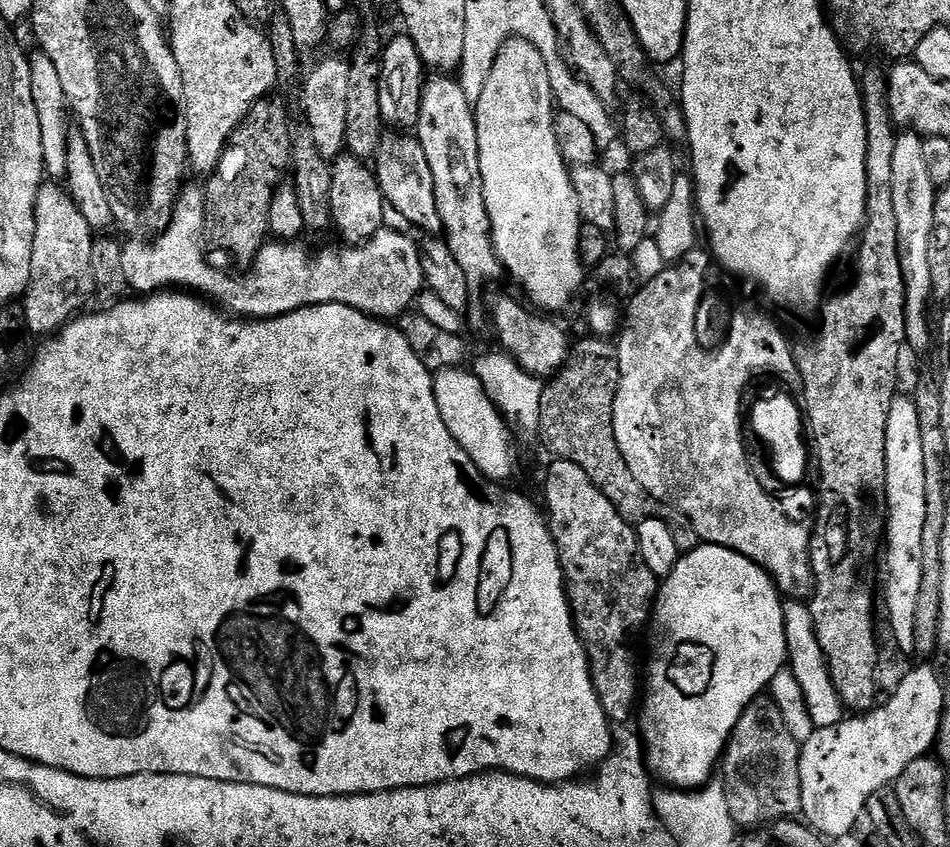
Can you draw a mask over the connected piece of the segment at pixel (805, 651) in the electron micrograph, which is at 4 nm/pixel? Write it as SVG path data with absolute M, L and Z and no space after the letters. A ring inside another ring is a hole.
M792 598L785 603L786 642L788 643L788 664L790 670L799 680L802 692L806 698L806 706L810 710L810 718L816 729L829 728L845 719L846 709L840 701L838 690L830 676L828 659L824 657L822 646L818 646L818 634L814 630L812 609L807 603Z

